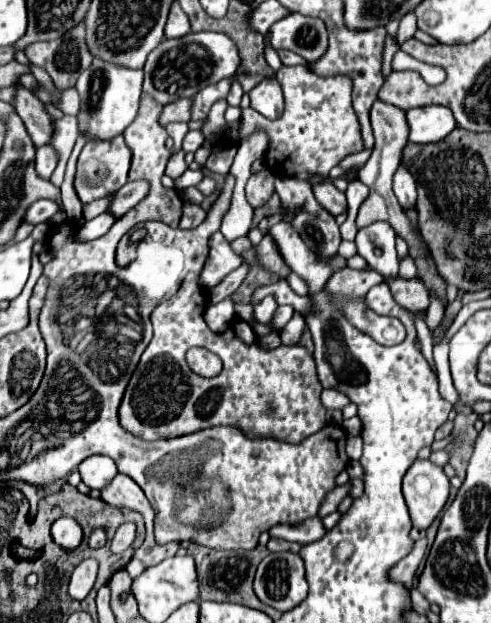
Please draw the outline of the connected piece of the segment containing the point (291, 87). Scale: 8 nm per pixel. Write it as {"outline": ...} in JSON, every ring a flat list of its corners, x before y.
{"outline":[[283,65,277,71,277,77,285,95,283,117,277,121,269,121,251,107,243,109,241,115,241,139,253,133,255,129,267,131,271,143,265,161,273,173,309,181,313,175,319,173,321,163,325,167,325,159,329,159,331,171,331,167,339,165,341,159,345,159,347,155,363,151,361,125,357,123,357,115,351,105,353,83,347,75,319,77,309,67]]}

